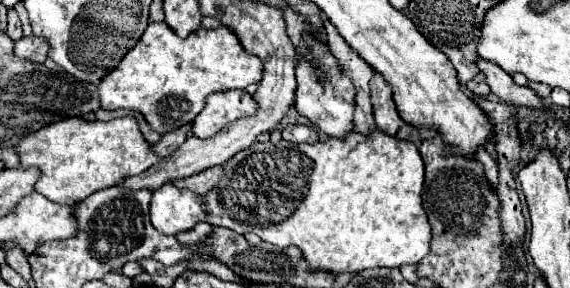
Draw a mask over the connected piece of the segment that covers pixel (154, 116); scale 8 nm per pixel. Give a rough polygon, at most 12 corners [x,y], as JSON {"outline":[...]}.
{"outline":[[148,24],[98,84],[160,136],[262,80],[232,30]]}

